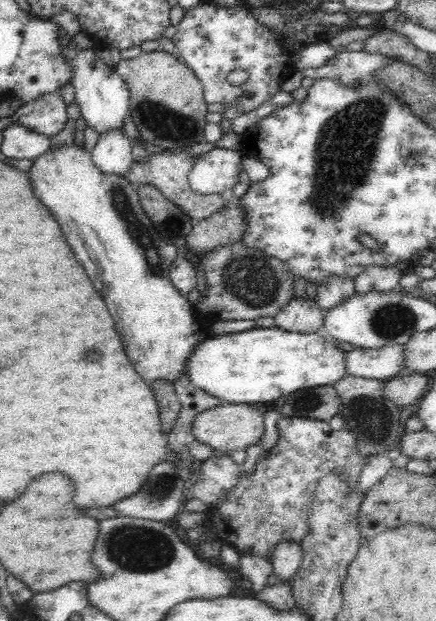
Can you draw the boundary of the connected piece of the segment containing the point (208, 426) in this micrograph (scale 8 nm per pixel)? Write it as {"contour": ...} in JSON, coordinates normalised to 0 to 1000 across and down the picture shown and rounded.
{"contour":[[[502,649],[452,665],[436,683],[445,707],[484,718],[493,729],[525,731],[534,725],[562,725],[571,717],[599,709],[603,696],[603,657],[571,651]]]}

